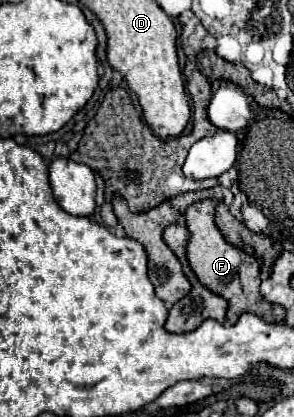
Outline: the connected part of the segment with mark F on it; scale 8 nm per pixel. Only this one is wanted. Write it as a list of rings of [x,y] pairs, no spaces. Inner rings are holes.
[[[200,200],[200,202],[190,204],[188,210],[184,212],[184,222],[186,222],[186,228],[190,230],[186,256],[188,256],[192,272],[208,290],[226,298],[226,302],[228,302],[226,320],[230,324],[234,324],[240,318],[240,314],[244,314],[244,312],[254,312],[256,316],[260,316],[266,322],[278,322],[278,306],[266,302],[260,294],[258,260],[224,240],[224,236],[220,234],[220,230],[214,224],[214,208],[216,208],[216,200]]]

